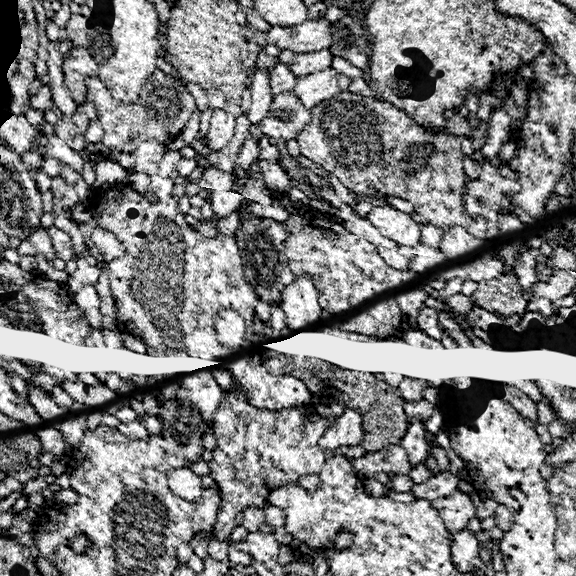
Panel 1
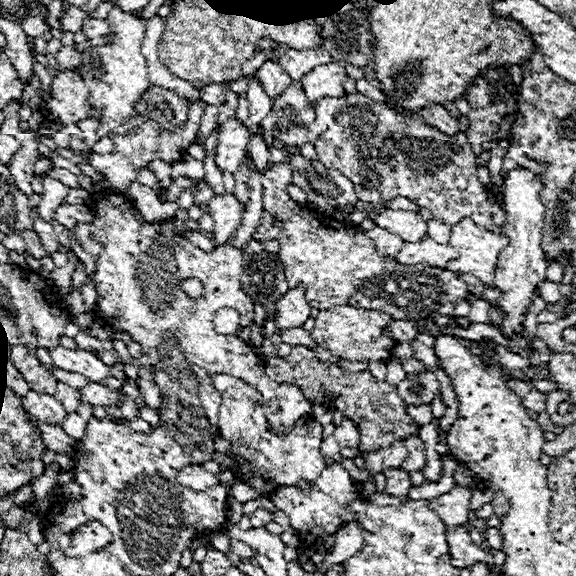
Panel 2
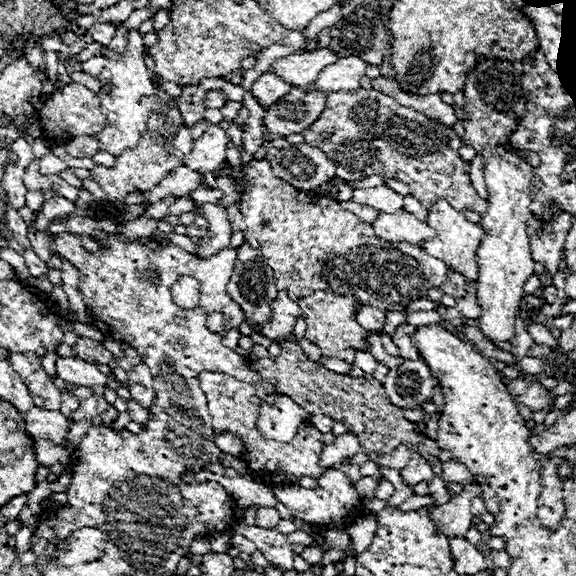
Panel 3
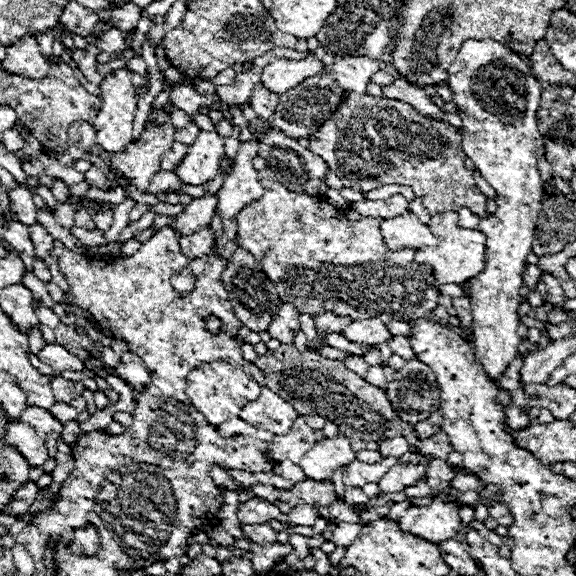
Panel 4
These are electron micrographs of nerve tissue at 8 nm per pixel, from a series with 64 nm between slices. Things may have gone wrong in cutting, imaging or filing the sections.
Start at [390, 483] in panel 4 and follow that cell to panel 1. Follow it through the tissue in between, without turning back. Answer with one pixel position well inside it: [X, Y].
[415, 442]

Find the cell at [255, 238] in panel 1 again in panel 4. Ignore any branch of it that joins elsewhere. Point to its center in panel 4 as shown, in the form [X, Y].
[255, 301]

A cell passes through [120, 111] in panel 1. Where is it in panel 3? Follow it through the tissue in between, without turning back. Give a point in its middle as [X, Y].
[137, 171]

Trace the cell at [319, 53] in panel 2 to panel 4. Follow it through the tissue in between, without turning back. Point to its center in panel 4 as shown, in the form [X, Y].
[282, 75]

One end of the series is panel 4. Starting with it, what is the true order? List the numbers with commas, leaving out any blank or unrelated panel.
4, 3, 2, 1

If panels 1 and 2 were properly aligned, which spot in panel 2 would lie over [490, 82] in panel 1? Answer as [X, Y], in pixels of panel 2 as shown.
[482, 88]

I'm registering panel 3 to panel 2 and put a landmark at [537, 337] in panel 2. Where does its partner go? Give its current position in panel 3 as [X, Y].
[526, 333]

